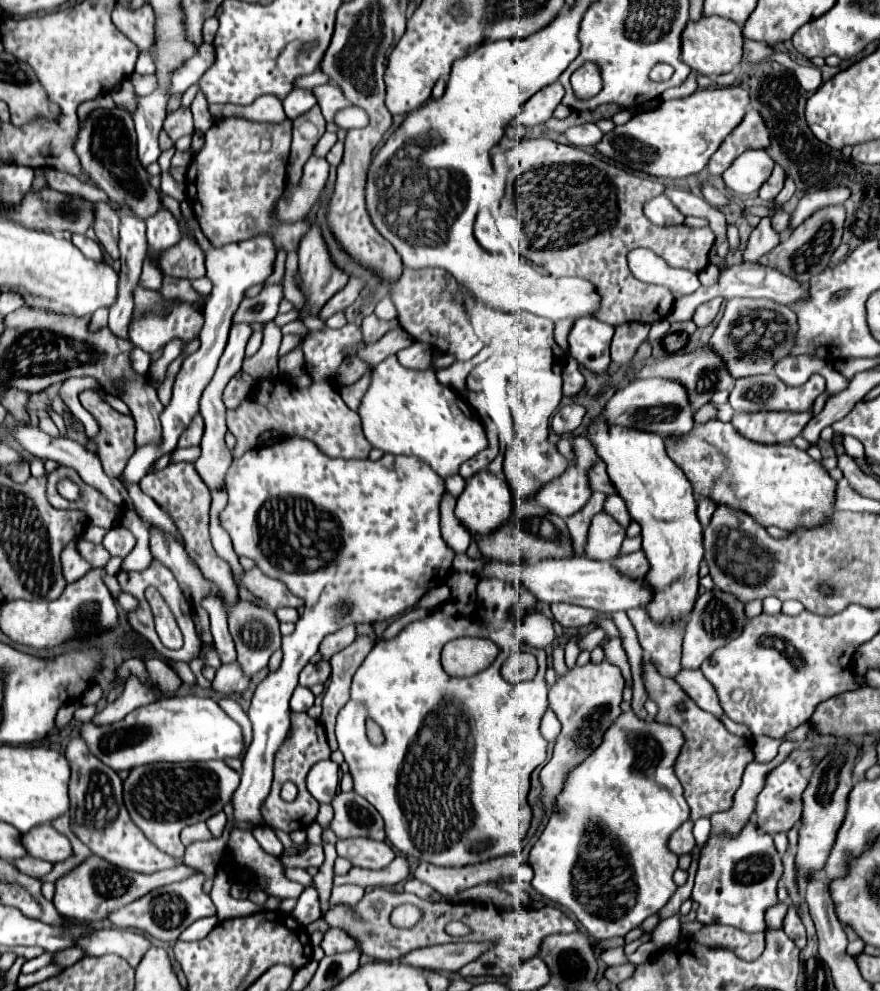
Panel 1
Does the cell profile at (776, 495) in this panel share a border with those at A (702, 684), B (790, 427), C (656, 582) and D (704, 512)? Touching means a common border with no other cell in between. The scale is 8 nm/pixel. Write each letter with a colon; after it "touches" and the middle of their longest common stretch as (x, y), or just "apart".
A: apart
B: touches (755, 440)
C: touches (680, 468)
D: touches (709, 499)

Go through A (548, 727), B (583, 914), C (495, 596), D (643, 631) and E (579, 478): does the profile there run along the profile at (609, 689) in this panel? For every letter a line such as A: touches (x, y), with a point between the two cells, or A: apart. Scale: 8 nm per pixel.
A: touches (558, 720)
B: touches (581, 762)
C: apart
D: apart
E: apart

